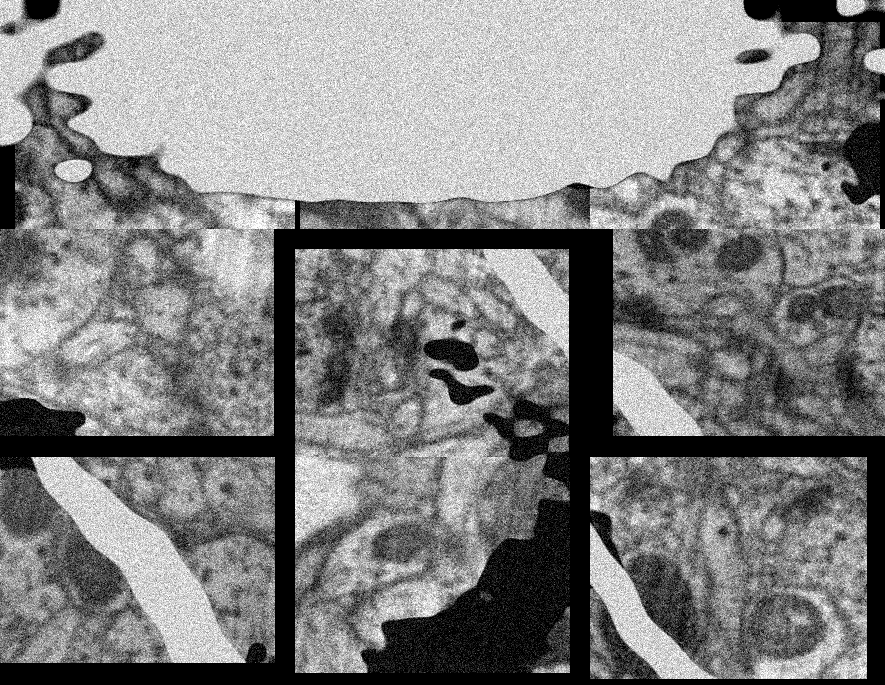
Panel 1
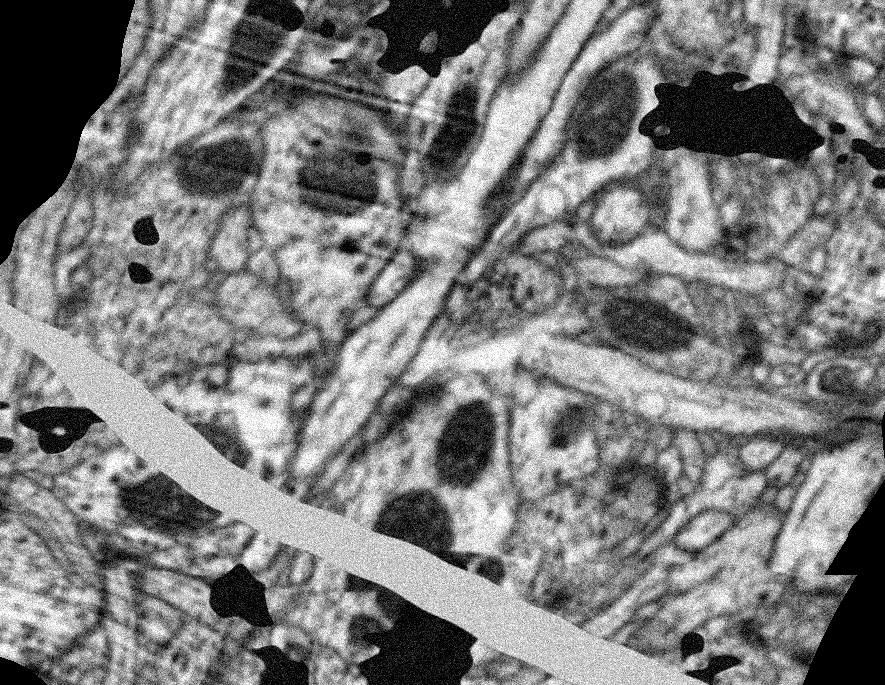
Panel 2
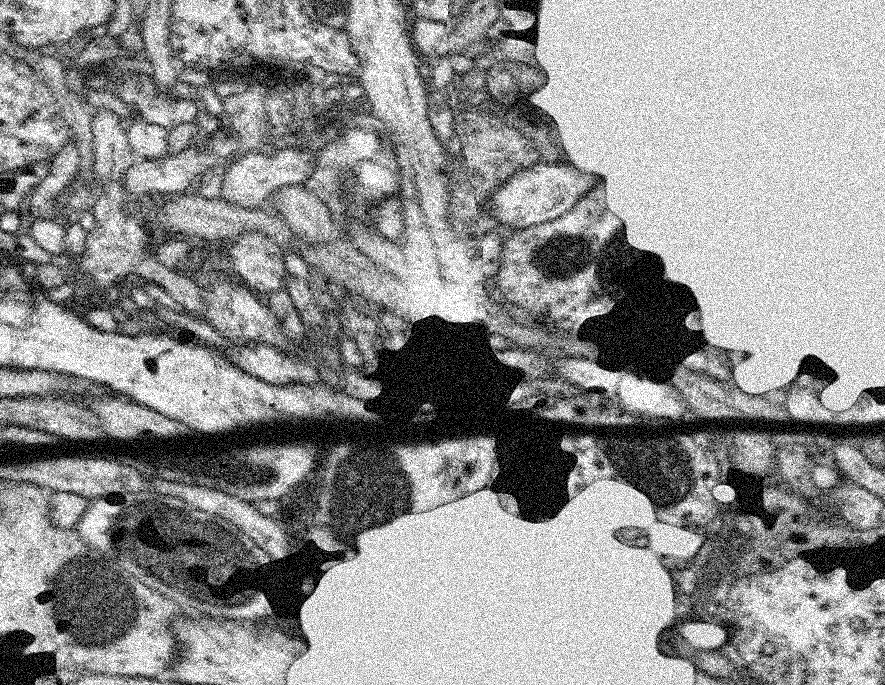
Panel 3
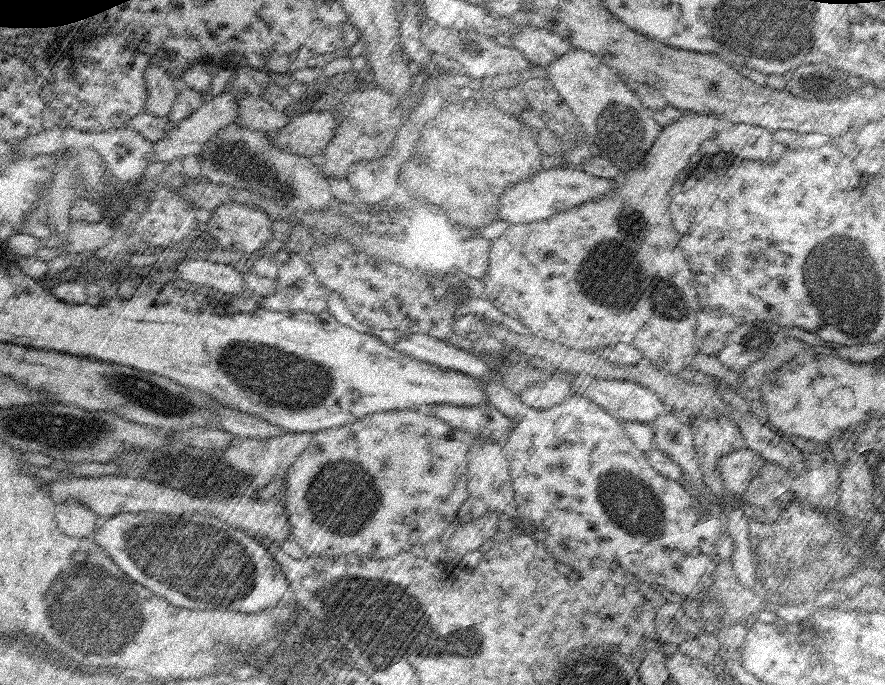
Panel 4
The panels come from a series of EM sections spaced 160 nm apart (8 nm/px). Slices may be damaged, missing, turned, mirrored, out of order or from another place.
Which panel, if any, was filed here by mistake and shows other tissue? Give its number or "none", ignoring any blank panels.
none

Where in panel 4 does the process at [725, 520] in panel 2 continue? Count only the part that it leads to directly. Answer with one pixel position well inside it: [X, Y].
[539, 46]

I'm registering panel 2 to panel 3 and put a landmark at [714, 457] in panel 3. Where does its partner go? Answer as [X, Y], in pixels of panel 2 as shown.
[169, 549]

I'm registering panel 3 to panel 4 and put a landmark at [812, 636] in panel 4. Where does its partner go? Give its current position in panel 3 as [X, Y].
[786, 601]

